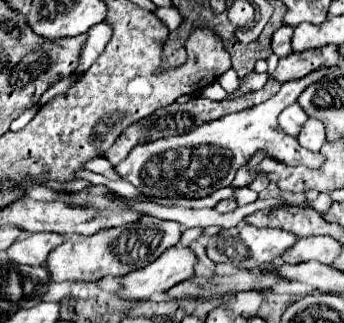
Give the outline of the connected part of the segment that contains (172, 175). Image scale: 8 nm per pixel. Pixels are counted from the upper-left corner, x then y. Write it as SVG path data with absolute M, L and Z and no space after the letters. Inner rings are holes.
M319 69L303 79L283 83L279 93L273 95L269 101L255 105L247 111L229 113L217 121L205 123L197 127L193 133L181 137L163 137L153 143L137 145L113 169L123 181L129 181L147 197L187 197L187 199L207 197L221 187L229 187L237 169L247 165L247 161L257 151L265 151L267 157L291 167L305 165L309 169L317 169L325 161L323 155L303 149L295 137L285 135L279 129L277 117L285 107L297 101L297 97L305 87L315 83L325 73L327 69Z

